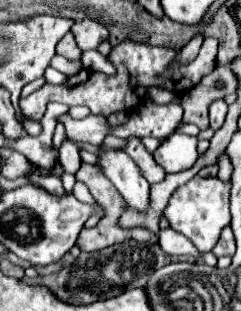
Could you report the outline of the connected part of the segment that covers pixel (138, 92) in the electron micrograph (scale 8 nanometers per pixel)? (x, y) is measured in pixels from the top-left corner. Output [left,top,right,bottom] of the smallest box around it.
[20,37,218,121]

